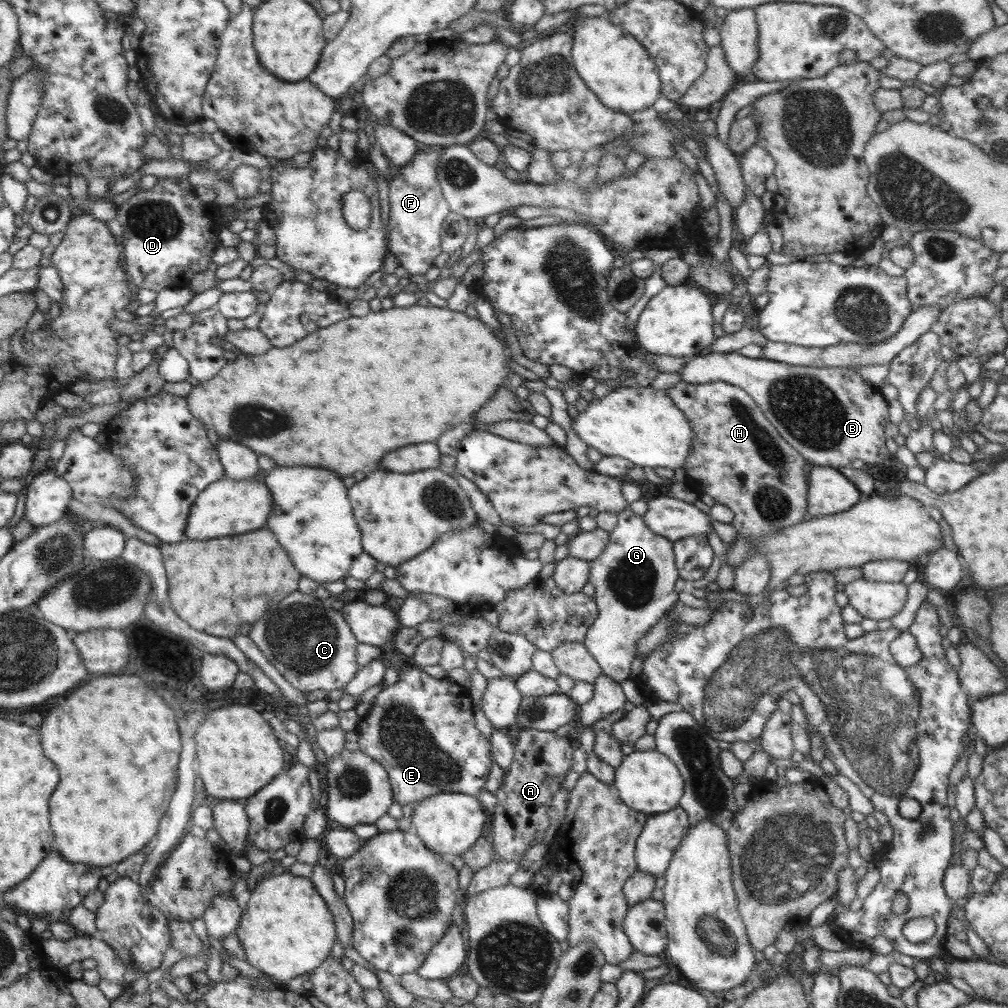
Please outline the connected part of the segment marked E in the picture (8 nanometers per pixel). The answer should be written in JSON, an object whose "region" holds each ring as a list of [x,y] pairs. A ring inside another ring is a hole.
{"region":[[[407,660],[399,664],[397,668],[398,682],[396,682],[394,686],[384,687],[382,692],[380,692],[366,708],[361,710],[360,720],[358,720],[355,730],[356,734],[358,734],[358,746],[360,747],[360,751],[374,759],[374,761],[378,762],[388,771],[393,799],[402,806],[411,806],[414,809],[418,806],[418,803],[422,802],[425,798],[442,792],[460,792],[476,797],[483,789],[488,778],[488,773],[490,772],[490,767],[492,767],[492,750],[489,738],[486,738],[475,727],[474,704],[467,700],[467,693],[465,693],[465,690],[456,684],[456,682],[450,681],[448,677],[439,679],[429,676],[426,669],[420,669]]]}

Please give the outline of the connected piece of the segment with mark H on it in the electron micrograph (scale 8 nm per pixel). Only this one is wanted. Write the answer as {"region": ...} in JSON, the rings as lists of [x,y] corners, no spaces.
{"region":[[[679,381],[676,385],[667,389],[668,396],[672,399],[672,402],[681,410],[682,414],[686,416],[686,420],[688,420],[688,424],[693,428],[693,433],[695,434],[695,438],[693,438],[693,446],[691,446],[691,453],[688,456],[687,461],[683,468],[685,469],[686,481],[688,482],[689,487],[702,496],[704,494],[708,494],[708,496],[712,497],[712,500],[715,500],[718,504],[724,504],[724,506],[728,506],[730,510],[734,513],[733,521],[731,522],[732,526],[736,528],[740,537],[744,537],[745,541],[749,544],[751,548],[751,554],[747,556],[747,559],[735,569],[734,572],[734,585],[733,591],[743,594],[760,594],[760,592],[764,592],[764,588],[768,586],[768,581],[770,580],[770,565],[765,557],[765,552],[761,550],[761,546],[757,546],[757,544],[766,536],[771,535],[774,531],[781,531],[784,527],[794,526],[796,523],[804,522],[807,520],[807,512],[808,512],[808,503],[807,503],[807,494],[808,494],[808,477],[807,471],[804,466],[806,466],[807,460],[804,460],[800,454],[796,454],[796,450],[792,450],[792,446],[788,446],[782,438],[780,438],[780,434],[774,430],[770,421],[764,417],[764,413],[762,413],[761,408],[752,400],[752,397],[742,389],[736,388],[732,384],[728,384],[727,382],[709,382],[704,384],[692,384],[684,381]]]}

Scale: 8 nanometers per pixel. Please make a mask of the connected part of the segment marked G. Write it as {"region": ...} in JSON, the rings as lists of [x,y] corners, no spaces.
{"region":[[[627,505],[624,510],[617,513],[617,525],[609,532],[609,540],[598,558],[589,561],[589,582],[594,585],[595,593],[592,596],[597,604],[598,618],[590,626],[584,646],[592,654],[592,658],[602,669],[602,673],[613,680],[621,682],[628,679],[632,661],[637,658],[636,644],[638,640],[660,622],[664,614],[672,609],[678,601],[678,593],[674,590],[674,584],[679,578],[673,553],[673,542],[654,534],[645,525],[643,517],[632,512]]]}

